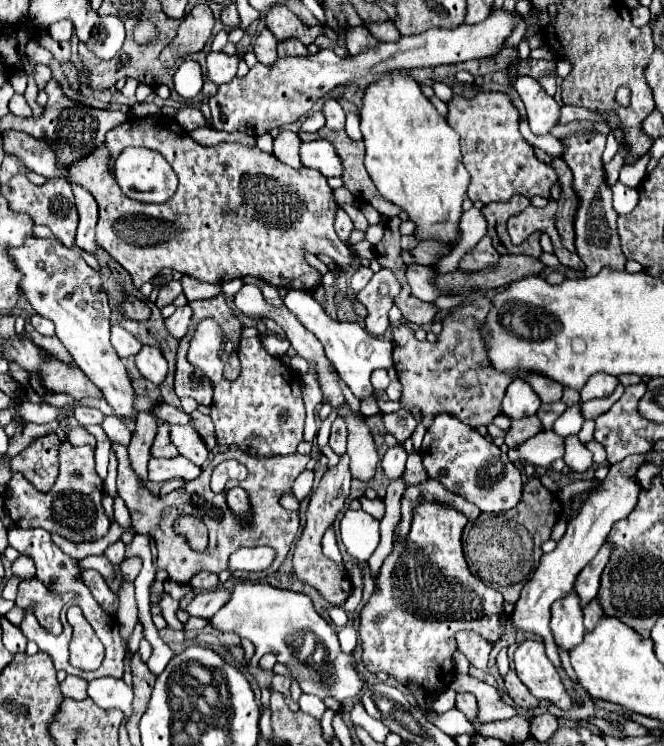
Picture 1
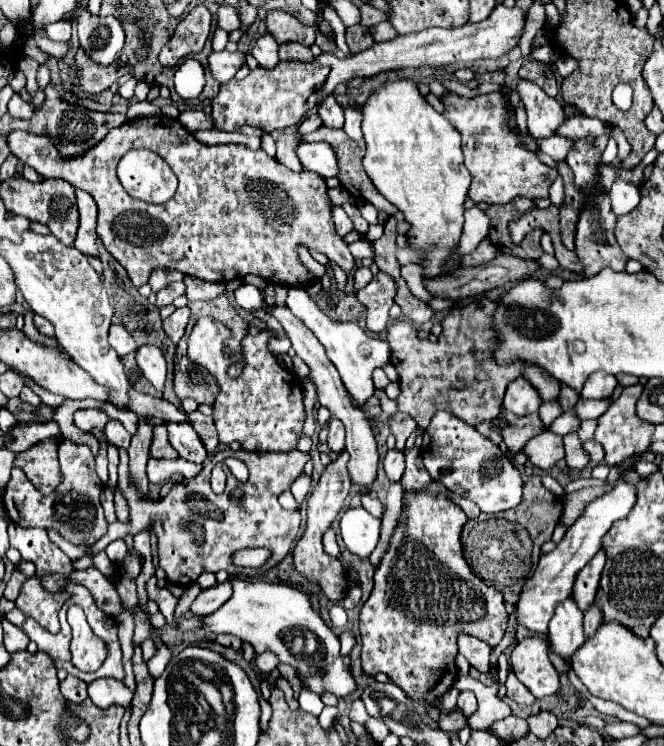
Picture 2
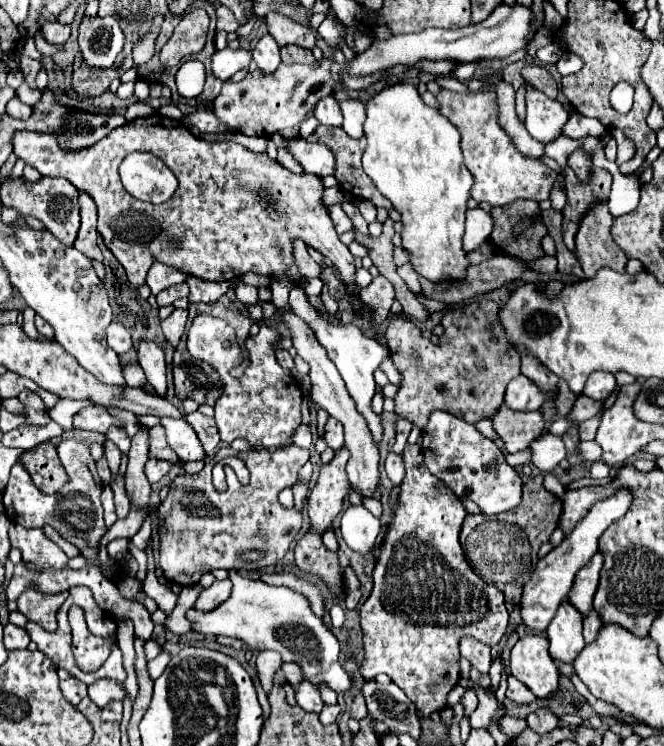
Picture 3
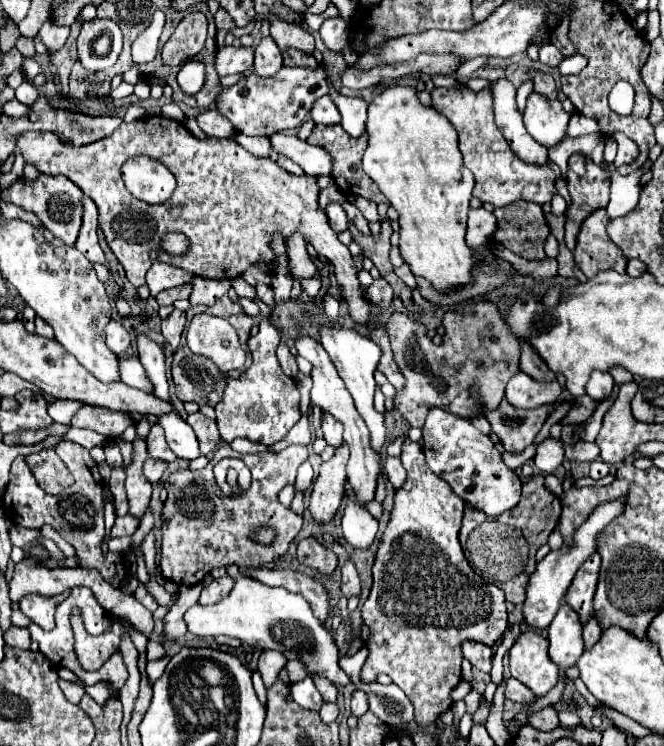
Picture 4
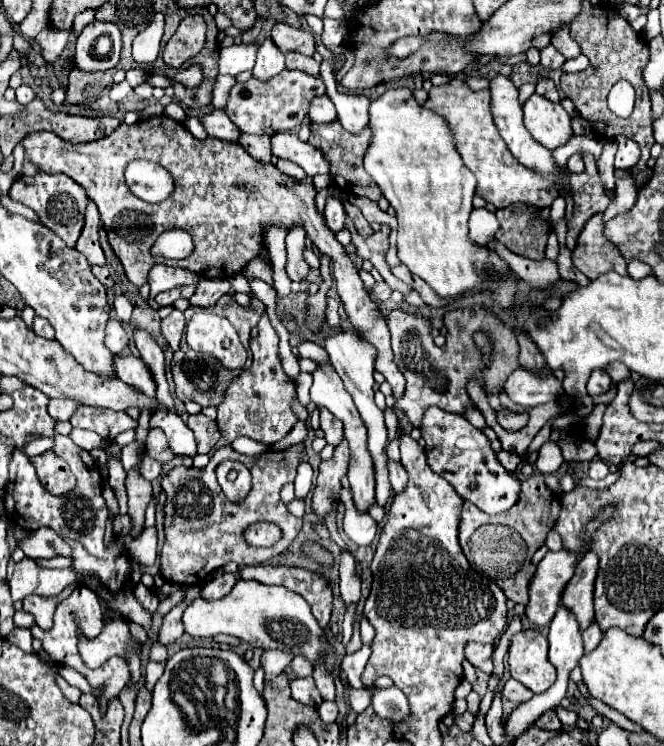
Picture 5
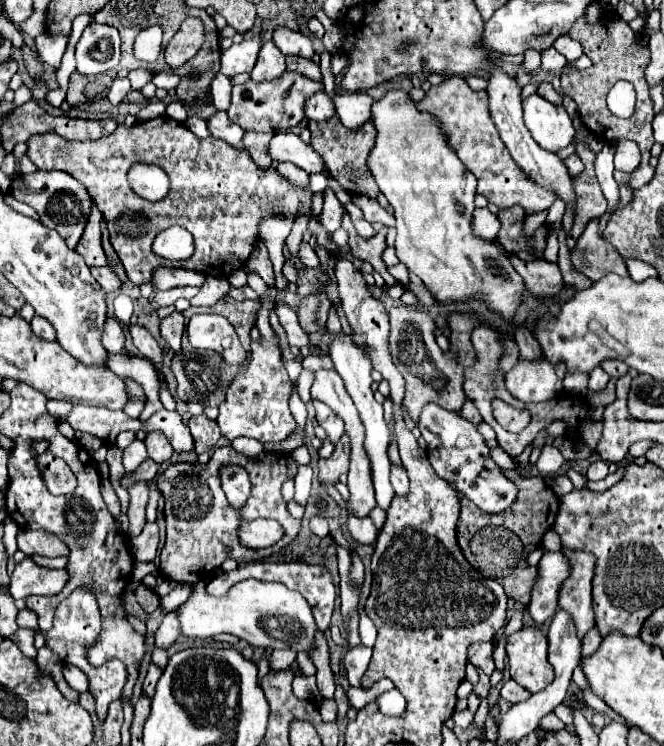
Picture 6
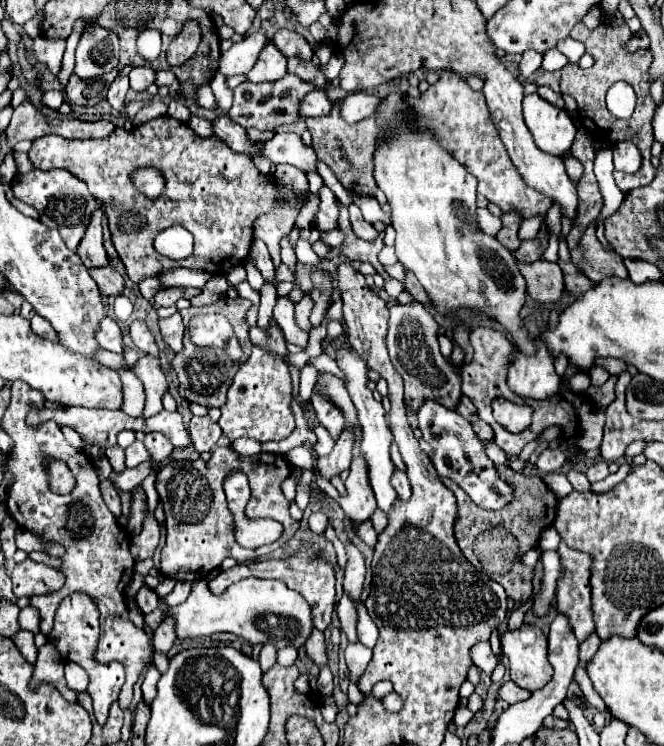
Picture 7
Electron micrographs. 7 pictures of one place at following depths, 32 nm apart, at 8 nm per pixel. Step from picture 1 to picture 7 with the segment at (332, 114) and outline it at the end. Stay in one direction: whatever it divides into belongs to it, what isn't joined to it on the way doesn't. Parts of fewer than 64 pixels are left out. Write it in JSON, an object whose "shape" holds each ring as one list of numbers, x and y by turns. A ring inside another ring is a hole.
{"shape":[[324,90,310,92,310,96,304,98,304,104,300,106,300,112,306,118,322,118,328,116,330,110,332,110,332,102]]}

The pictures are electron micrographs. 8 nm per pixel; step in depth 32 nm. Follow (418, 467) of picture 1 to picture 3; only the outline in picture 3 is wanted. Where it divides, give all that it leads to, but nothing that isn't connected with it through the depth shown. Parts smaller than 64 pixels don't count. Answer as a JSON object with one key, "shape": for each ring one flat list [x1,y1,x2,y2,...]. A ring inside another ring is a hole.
{"shape":[[418,444,406,446,402,456,406,476,400,484,400,504,374,568,372,594,360,608,360,628,364,638,360,672,364,680,374,680,380,672,388,674,416,704,418,714,422,712,424,716,430,716,446,706,446,696,458,682,458,640,462,636,472,636,482,642,500,642,508,626,508,610,504,606,504,594,496,586,488,586,478,578,464,558,458,538,466,512,460,500,456,500,444,482,434,480,428,468,424,468,424,456]]}

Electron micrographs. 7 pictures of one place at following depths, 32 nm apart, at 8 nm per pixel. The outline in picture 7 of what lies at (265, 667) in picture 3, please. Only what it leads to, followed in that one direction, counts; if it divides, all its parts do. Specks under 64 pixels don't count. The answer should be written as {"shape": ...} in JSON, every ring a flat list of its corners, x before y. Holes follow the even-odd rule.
{"shape":[[282,648,276,652,276,664,280,664,280,666,292,666,296,662,296,658,298,658,296,648]]}

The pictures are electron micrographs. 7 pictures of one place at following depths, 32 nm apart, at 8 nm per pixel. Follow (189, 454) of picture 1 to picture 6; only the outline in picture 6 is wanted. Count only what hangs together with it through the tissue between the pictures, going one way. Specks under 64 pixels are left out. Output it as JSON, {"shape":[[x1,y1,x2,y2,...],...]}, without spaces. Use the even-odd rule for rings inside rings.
{"shape":[[168,410,156,412,142,428,146,432,152,432,152,430,164,432,174,452,186,452,186,454,194,452,194,438,188,426,182,422,182,416,178,412,168,412]]}

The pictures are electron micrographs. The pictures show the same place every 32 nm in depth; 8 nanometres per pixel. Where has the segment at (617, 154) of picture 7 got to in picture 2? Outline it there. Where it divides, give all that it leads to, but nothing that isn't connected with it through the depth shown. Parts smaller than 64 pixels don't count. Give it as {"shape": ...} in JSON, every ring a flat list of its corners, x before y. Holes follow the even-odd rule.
{"shape":[[612,128,612,136,614,136,614,140,618,142,618,158,624,160,624,158,630,154,630,144,628,144,628,140,626,140,626,136,622,134,620,128]]}

